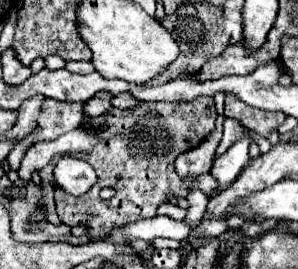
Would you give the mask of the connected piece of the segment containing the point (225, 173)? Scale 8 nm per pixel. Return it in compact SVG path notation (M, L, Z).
M253 131L243 133L215 163L211 175L219 181L219 189L231 185L243 167L249 163L249 145L253 143Z

